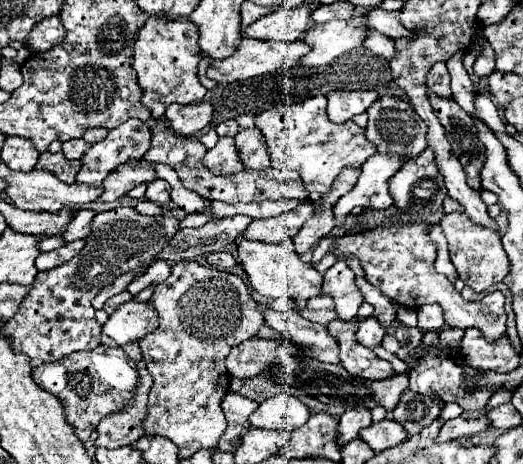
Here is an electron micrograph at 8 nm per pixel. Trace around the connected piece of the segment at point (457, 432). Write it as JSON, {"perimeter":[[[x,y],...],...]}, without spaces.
{"perimeter":[[[486,410],[462,412],[458,418],[442,424],[440,436],[436,438],[436,442],[450,442],[450,440],[462,438],[462,436],[474,436],[474,434],[480,434],[488,428],[492,428],[492,424],[486,418]]]}

